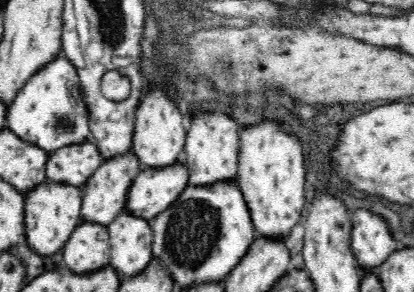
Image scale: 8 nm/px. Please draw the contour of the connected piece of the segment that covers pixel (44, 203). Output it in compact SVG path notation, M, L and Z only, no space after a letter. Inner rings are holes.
M51 182L39 184L25 200L25 236L29 250L41 259L51 259L61 251L79 225L81 190Z

